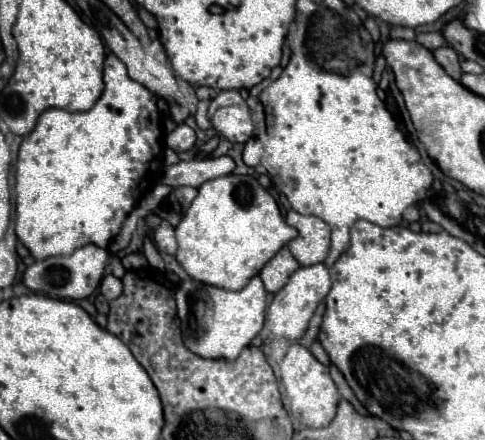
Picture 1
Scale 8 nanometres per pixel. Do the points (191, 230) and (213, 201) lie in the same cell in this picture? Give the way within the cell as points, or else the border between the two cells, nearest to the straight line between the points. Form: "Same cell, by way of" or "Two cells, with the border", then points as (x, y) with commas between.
Same cell, by way of (198, 233), (206, 210)

